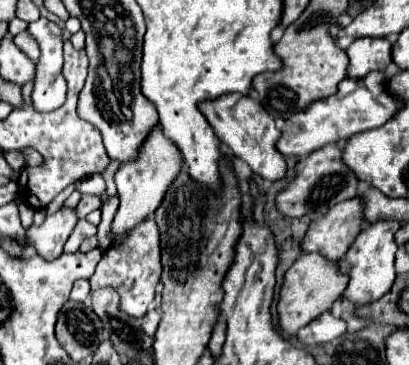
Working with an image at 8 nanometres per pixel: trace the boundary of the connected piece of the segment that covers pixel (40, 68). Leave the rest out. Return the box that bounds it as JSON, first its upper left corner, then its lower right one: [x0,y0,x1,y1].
[27,21,67,111]

